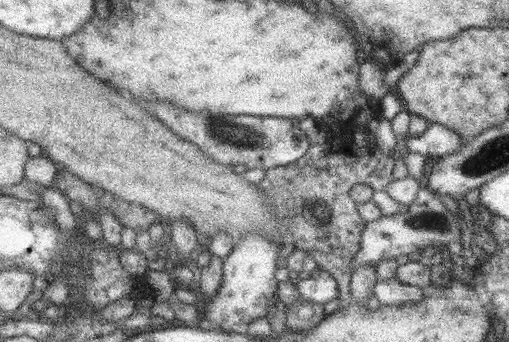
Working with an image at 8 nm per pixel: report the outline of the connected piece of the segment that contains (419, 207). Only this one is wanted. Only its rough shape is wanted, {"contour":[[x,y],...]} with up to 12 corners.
{"contour":[[426,187],[365,222],[349,268],[459,242],[462,222]]}

